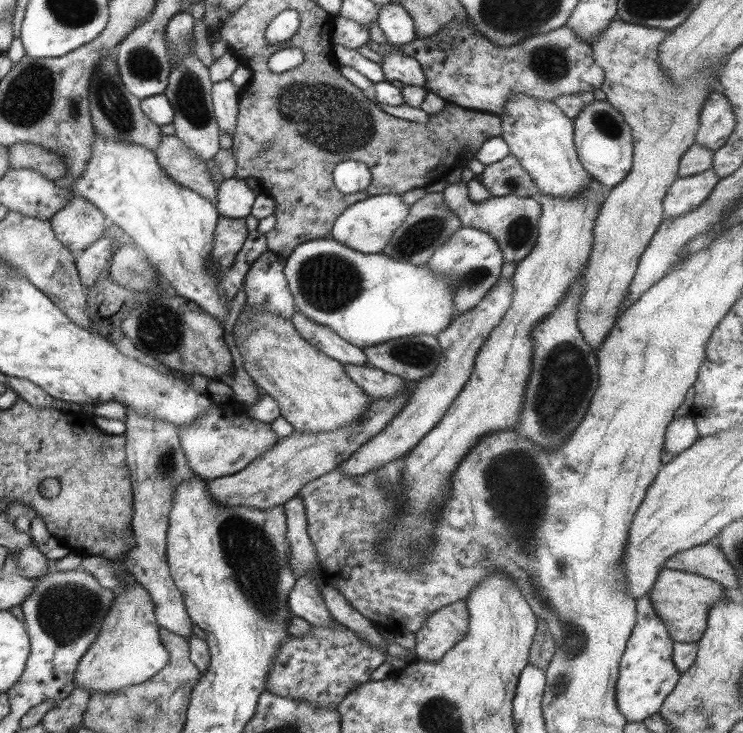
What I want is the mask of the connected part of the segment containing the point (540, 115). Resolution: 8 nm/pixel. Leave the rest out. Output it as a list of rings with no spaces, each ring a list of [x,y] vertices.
[[[525,94],[509,96],[502,106],[503,110],[498,114],[501,122],[500,138],[508,146],[508,153],[529,173],[539,194],[569,200],[578,190],[583,190],[591,178],[577,158],[572,120],[552,102],[525,97]]]

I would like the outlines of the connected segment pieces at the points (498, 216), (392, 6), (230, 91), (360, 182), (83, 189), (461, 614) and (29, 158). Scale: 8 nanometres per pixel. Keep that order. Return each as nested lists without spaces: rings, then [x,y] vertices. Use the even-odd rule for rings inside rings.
[[[454,175],[452,178],[446,180],[446,182],[447,185],[441,192],[443,202],[445,202],[445,206],[459,218],[463,227],[473,227],[488,232],[501,249],[504,262],[514,261],[517,264],[526,254],[529,254],[537,238],[538,220],[540,217],[540,207],[535,198],[521,198],[515,195],[508,195],[492,197],[477,204],[469,201],[468,190],[465,187],[465,182],[463,182],[460,177]]]
[[[394,1],[380,4],[376,21],[391,45],[406,45],[416,39],[412,18]]]
[[[228,79],[212,84],[210,96],[219,135],[227,134],[229,138],[233,136],[238,111],[239,90],[240,88],[231,84],[231,80]]]
[[[342,160],[332,170],[333,186],[341,194],[365,190],[371,182],[368,166],[357,160]]]
[[[95,133],[89,144],[90,155],[80,175],[72,182],[72,192],[97,208],[108,223],[118,226],[140,248],[147,262],[155,267],[163,278],[169,281],[171,290],[194,302],[213,318],[223,322],[229,310],[229,300],[218,296],[216,280],[218,275],[210,270],[210,248],[212,234],[219,214],[216,204],[201,198],[199,194],[173,182],[159,166],[154,151],[127,142],[111,142]]]
[[[461,599],[429,614],[413,633],[415,660],[433,662],[440,659],[465,636],[468,618],[465,601]]]
[[[16,143],[10,145],[7,150],[11,169],[33,169],[52,181],[67,174],[63,157],[51,151],[41,150],[35,144]]]

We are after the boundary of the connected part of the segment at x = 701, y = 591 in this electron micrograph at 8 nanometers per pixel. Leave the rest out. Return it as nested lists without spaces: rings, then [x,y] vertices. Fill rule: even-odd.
[[[662,568],[657,572],[655,583],[647,595],[669,638],[673,642],[695,643],[705,630],[709,608],[727,597],[725,589],[700,575]]]

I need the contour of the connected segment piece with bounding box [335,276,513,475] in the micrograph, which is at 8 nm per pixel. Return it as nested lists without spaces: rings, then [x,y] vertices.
[[[500,277],[483,295],[473,308],[452,318],[449,326],[436,337],[441,347],[441,358],[435,370],[427,377],[417,381],[404,409],[398,412],[383,430],[369,442],[360,446],[338,468],[343,474],[360,475],[380,467],[383,463],[400,457],[412,448],[431,430],[445,414],[447,407],[459,394],[474,367],[474,360],[487,336],[499,324],[502,316],[509,310],[513,294],[511,279]]]

